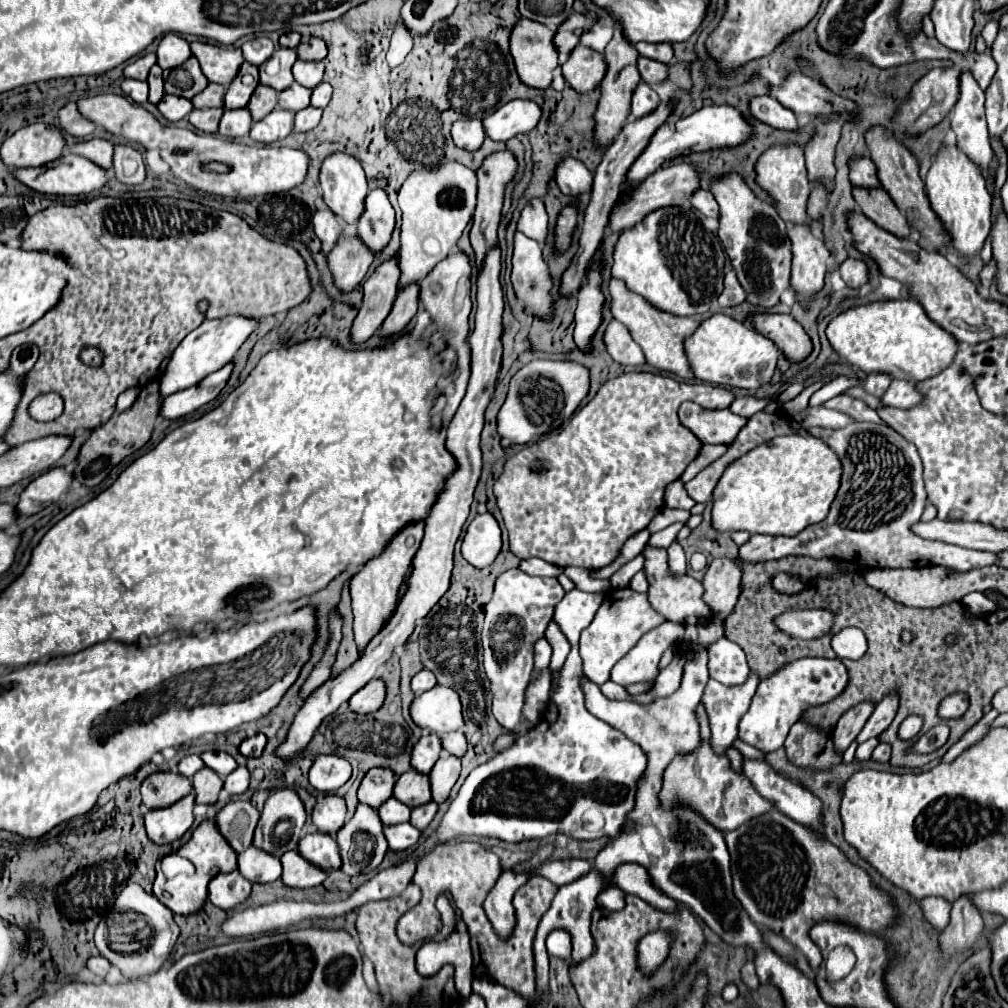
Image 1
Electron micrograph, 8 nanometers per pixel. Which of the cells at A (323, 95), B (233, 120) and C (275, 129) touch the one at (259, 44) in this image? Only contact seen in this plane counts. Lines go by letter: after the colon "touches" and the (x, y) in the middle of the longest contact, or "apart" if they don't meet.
A: apart
B: apart
C: apart

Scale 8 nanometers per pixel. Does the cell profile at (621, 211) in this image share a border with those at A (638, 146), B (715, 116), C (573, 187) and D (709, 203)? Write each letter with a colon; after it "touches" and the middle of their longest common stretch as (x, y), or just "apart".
A: touches (610, 212)
B: touches (650, 174)
C: apart
D: touches (693, 195)

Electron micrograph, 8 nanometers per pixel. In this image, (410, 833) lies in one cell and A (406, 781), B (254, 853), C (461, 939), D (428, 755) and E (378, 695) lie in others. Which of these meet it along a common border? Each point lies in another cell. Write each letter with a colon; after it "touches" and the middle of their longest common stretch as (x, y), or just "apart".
A: apart
B: apart
C: apart
D: apart
E: apart

